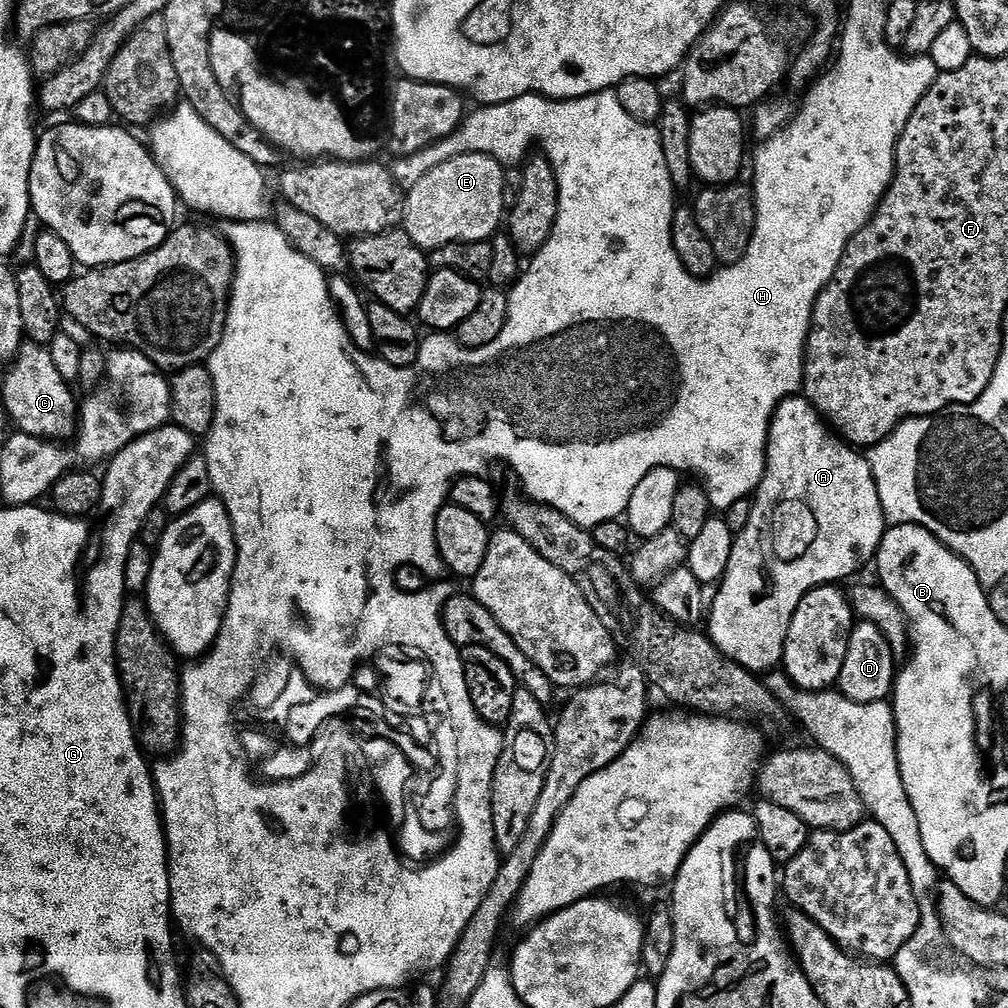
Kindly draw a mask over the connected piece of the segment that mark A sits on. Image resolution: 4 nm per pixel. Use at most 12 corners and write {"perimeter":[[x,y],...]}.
{"perimeter":[[803,395],[711,597],[706,635],[779,669],[798,602],[873,563],[867,455]]}

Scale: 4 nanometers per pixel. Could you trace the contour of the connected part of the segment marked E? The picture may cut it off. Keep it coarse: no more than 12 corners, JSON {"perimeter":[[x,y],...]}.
{"perimeter":[[464,152],[407,189],[402,230],[419,248],[491,241],[504,168]]}

